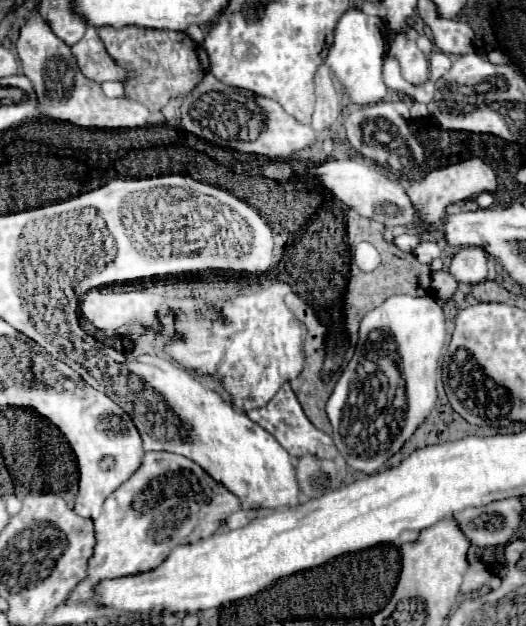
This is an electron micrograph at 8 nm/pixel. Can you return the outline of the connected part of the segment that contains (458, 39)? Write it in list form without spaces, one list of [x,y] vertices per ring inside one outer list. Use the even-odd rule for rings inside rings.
[[[457,19],[447,21],[447,33],[433,33],[433,43],[445,55],[473,53],[473,29]]]

